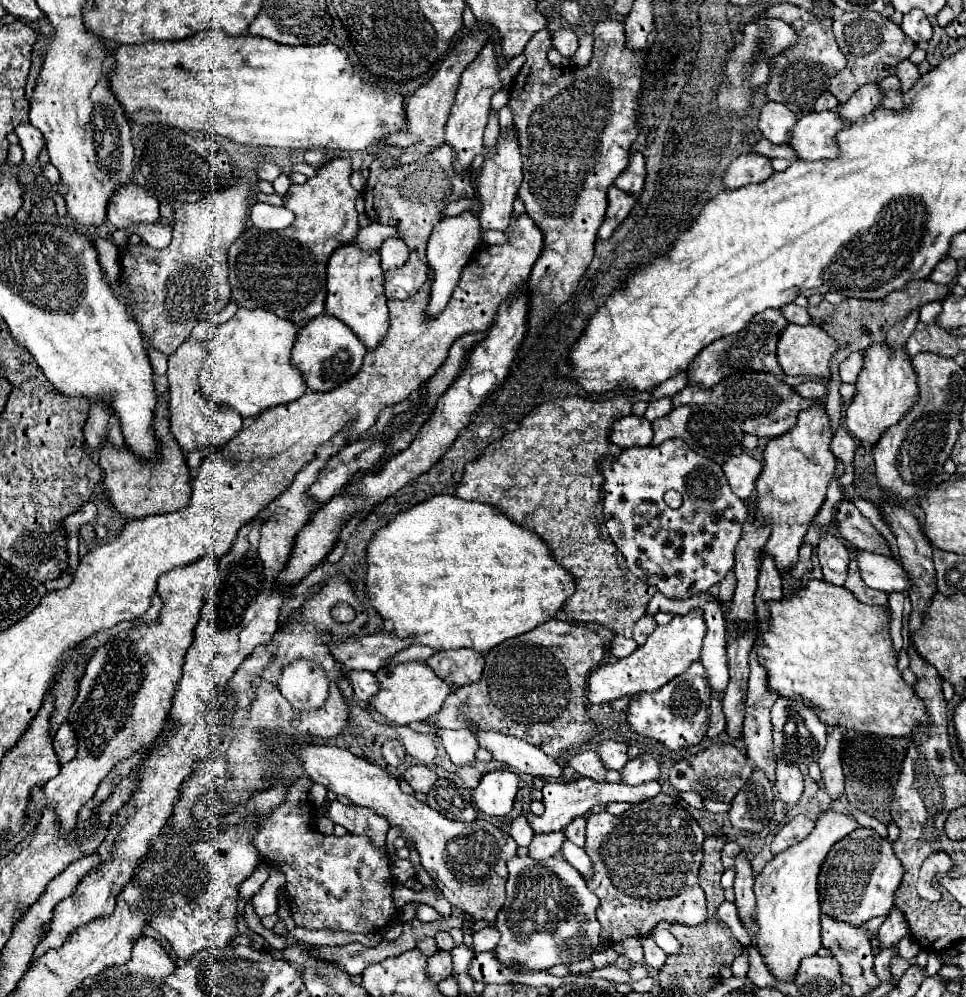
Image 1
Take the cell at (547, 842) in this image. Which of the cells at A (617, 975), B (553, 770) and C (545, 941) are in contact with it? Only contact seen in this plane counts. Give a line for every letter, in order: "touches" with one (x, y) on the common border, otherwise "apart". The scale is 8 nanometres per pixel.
A: apart
B: apart
C: touches (542, 859)

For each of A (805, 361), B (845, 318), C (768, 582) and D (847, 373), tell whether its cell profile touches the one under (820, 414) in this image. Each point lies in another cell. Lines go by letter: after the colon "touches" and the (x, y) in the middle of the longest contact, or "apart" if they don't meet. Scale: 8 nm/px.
A: apart
B: touches (828, 415)
C: touches (774, 560)
D: apart

